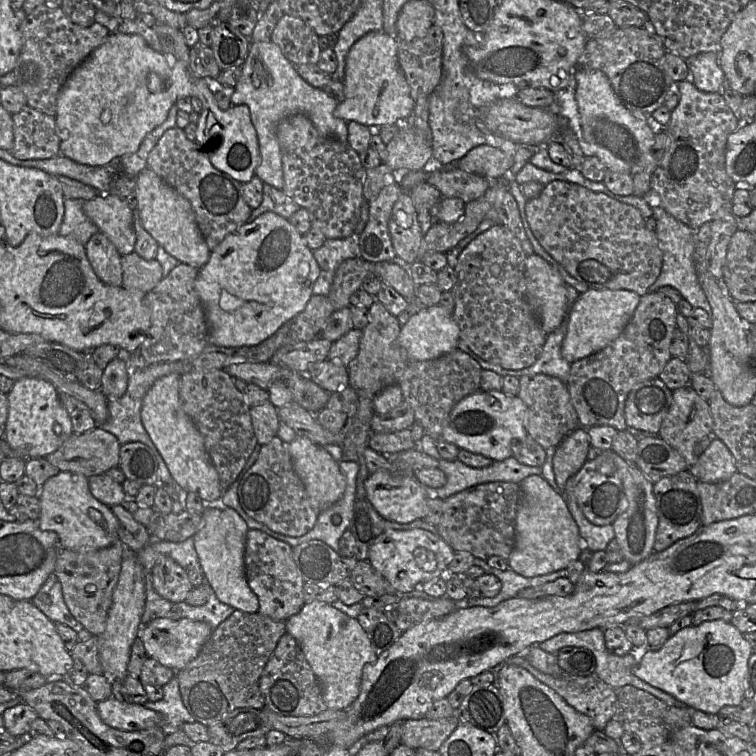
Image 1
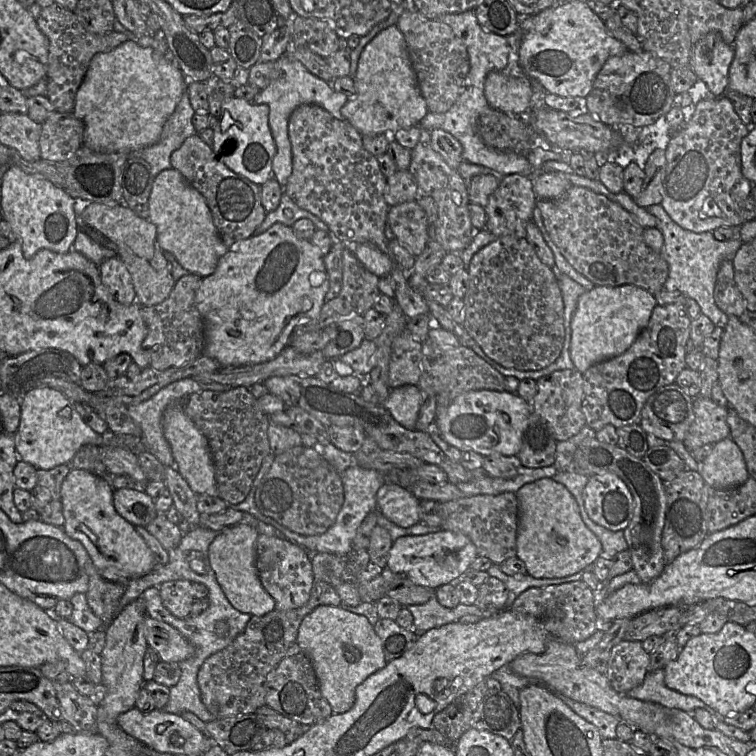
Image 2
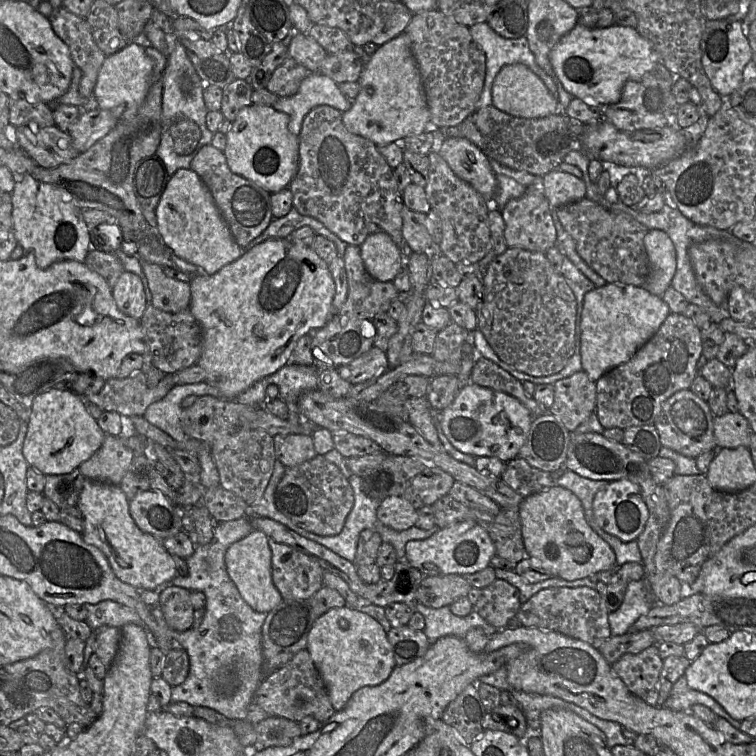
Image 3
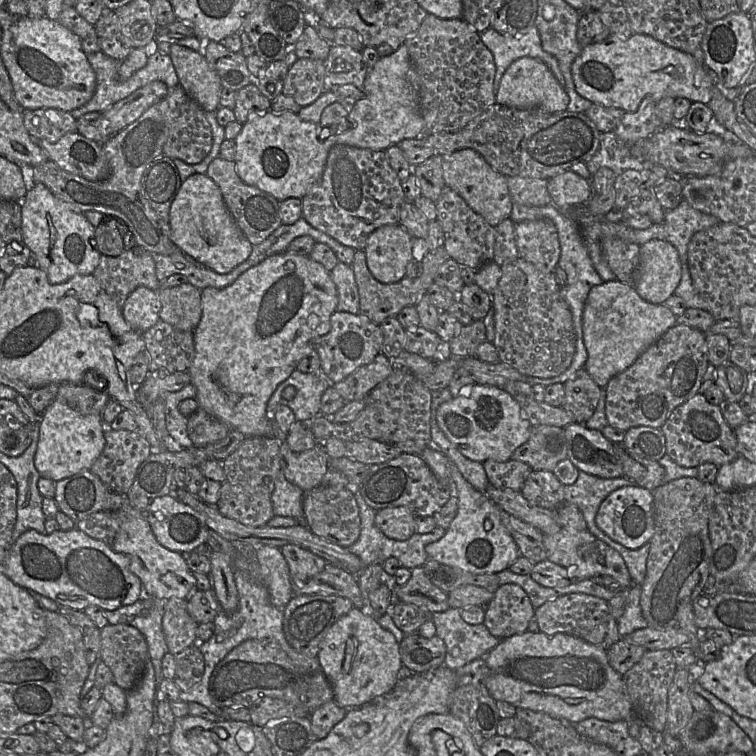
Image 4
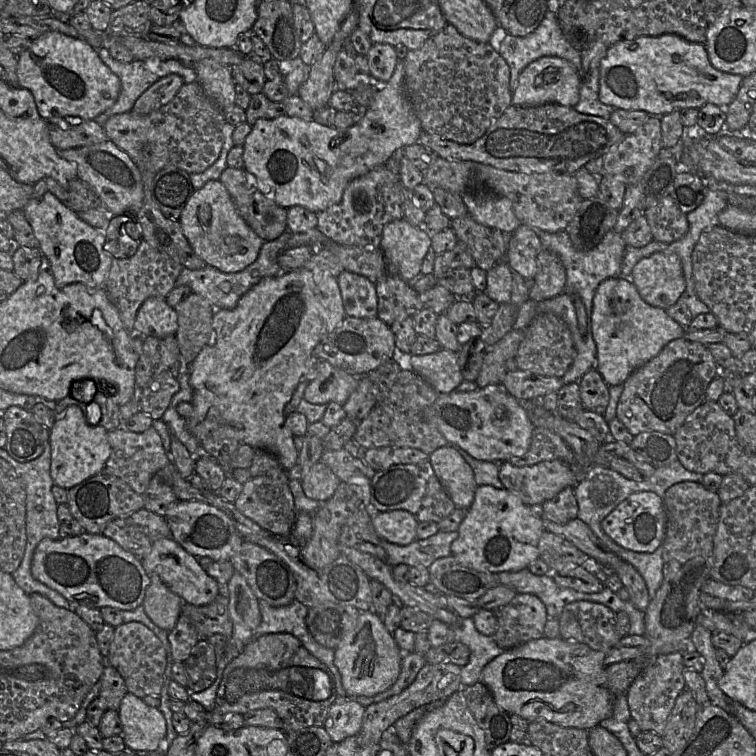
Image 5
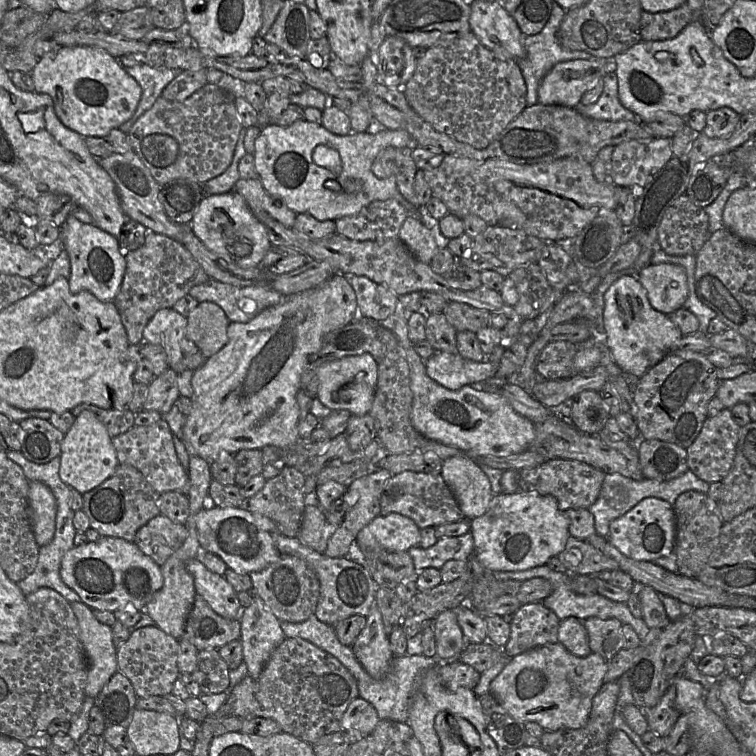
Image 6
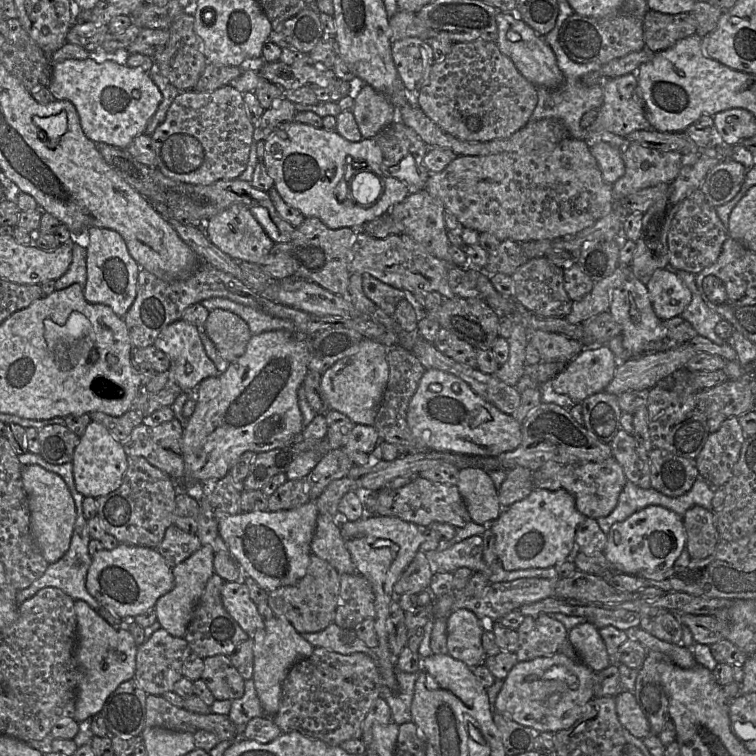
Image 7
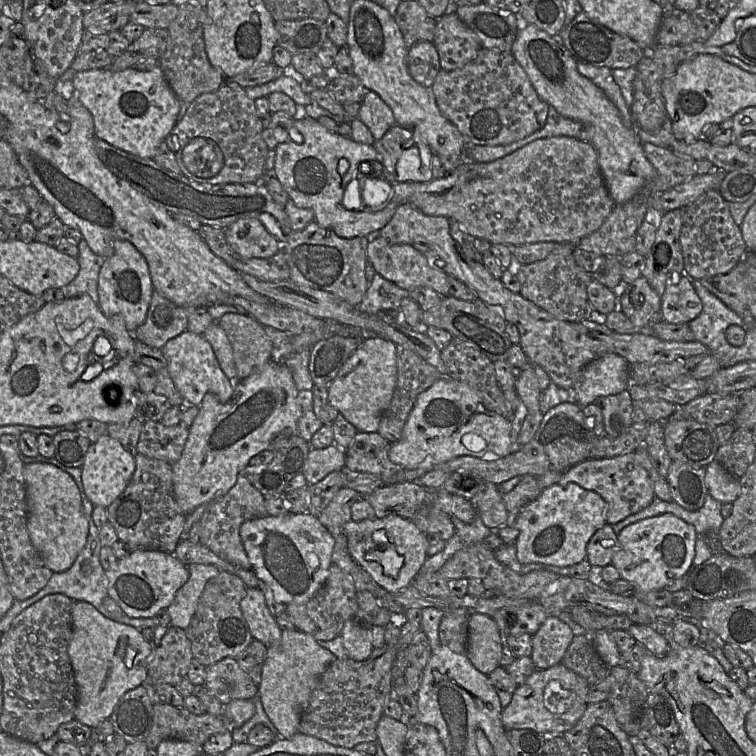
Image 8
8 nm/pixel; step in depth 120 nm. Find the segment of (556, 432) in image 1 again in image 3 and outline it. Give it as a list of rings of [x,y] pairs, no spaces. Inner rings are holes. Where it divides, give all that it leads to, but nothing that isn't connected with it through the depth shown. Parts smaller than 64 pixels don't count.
[[[578,371],[555,382],[554,401],[549,413],[573,433],[596,407],[596,384],[587,373]]]

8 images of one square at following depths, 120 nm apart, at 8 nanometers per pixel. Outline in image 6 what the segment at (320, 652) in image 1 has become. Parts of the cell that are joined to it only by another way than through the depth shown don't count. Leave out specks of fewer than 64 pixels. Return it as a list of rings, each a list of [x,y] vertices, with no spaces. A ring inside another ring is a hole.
[[[373,602],[366,616],[366,625],[351,648],[359,663],[373,679],[381,680],[390,671],[395,656],[376,602]]]

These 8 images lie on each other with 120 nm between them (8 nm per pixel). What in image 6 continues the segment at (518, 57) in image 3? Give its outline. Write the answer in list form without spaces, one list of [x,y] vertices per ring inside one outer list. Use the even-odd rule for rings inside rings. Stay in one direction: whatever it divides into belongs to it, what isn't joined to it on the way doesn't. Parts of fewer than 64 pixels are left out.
[[[553,2],[551,16],[542,29],[542,31],[533,36],[525,36],[523,39],[523,45],[526,50],[526,56],[520,60],[517,60],[517,64],[523,74],[526,86],[527,86],[527,106],[533,106],[538,104],[538,89],[545,77],[545,75],[559,62],[568,60],[593,60],[601,59],[595,58],[587,52],[579,50],[567,50],[561,46],[558,41],[558,30],[560,24],[565,16],[566,10],[564,10],[559,4]]]

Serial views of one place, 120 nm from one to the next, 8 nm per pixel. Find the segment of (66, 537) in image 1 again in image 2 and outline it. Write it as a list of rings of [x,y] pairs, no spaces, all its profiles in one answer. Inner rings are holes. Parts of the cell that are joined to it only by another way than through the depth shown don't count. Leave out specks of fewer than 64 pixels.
[[[72,468],[61,486],[65,533],[79,541],[87,550],[93,565],[115,568],[126,576],[138,577],[149,573],[159,561],[135,526],[118,514],[113,505],[115,488],[104,476]]]

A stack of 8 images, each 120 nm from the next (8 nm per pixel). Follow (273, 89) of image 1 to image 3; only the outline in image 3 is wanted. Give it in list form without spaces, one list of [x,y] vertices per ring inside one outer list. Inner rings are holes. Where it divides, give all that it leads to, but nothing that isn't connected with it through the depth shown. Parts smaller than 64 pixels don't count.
[[[316,72],[308,74],[300,83],[298,91],[288,97],[279,97],[273,108],[289,116],[289,130],[299,135],[304,117],[313,108],[328,105],[341,112],[350,109],[352,101],[342,94],[329,77]]]

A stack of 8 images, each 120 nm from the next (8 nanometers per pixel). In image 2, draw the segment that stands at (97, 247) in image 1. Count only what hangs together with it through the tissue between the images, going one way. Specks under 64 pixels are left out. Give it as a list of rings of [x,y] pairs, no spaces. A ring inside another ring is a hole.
[[[119,256],[104,260],[99,266],[101,281],[119,303],[137,302],[131,274]]]

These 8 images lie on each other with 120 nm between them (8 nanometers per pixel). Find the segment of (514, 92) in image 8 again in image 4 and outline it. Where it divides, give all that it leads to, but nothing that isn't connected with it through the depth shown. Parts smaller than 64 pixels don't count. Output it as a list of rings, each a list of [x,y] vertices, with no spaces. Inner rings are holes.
[[[428,14],[418,31],[404,44],[420,79],[420,110],[427,134],[459,131],[496,103],[496,65],[493,54],[482,42],[480,33],[463,19],[441,19]]]

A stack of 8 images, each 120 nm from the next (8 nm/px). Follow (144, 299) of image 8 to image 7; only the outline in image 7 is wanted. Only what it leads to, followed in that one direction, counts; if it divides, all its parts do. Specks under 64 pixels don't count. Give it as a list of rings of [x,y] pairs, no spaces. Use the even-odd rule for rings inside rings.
[[[92,227],[87,230],[86,236],[87,279],[83,286],[84,298],[88,303],[106,305],[117,316],[124,318],[135,300],[141,268],[129,254],[125,241],[116,231]]]

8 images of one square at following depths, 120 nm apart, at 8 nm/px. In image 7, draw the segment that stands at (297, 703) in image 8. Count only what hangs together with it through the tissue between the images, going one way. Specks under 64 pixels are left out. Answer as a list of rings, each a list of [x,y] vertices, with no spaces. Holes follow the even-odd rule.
[[[276,615],[271,619],[266,619],[264,627],[256,631],[250,638],[254,642],[253,681],[256,693],[264,713],[268,717],[273,717],[279,710],[282,685],[289,670],[300,660],[309,657],[313,653],[314,647],[290,623]]]

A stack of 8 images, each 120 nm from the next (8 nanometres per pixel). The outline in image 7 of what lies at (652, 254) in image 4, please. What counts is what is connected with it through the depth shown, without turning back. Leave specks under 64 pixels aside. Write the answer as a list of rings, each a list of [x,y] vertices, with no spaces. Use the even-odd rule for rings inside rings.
[[[657,269],[646,281],[653,310],[663,321],[681,316],[691,302],[691,292],[673,269]]]

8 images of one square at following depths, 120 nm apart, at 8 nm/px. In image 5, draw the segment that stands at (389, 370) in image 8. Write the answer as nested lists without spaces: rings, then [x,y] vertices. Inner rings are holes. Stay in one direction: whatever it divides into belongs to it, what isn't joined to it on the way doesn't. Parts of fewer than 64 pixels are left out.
[[[321,360],[319,374],[307,385],[303,399],[312,404],[328,405],[335,402],[344,405],[356,389],[358,380],[358,376],[336,368],[326,360]]]

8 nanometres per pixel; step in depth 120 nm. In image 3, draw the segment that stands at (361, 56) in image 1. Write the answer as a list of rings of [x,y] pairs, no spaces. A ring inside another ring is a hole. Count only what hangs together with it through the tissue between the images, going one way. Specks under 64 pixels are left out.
[[[406,32],[378,47],[366,63],[358,84],[358,95],[342,116],[342,122],[349,132],[375,145],[382,145],[401,143],[405,137],[416,136],[430,129],[430,111],[422,77]]]

